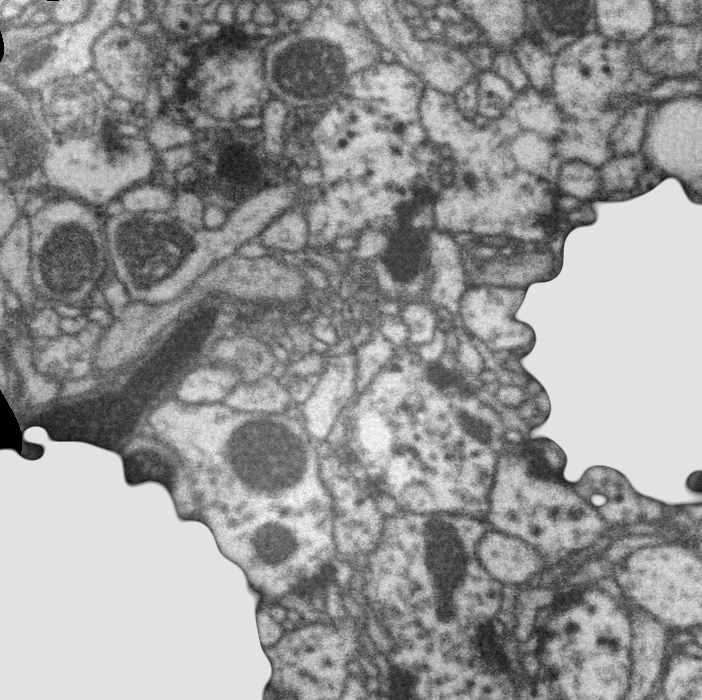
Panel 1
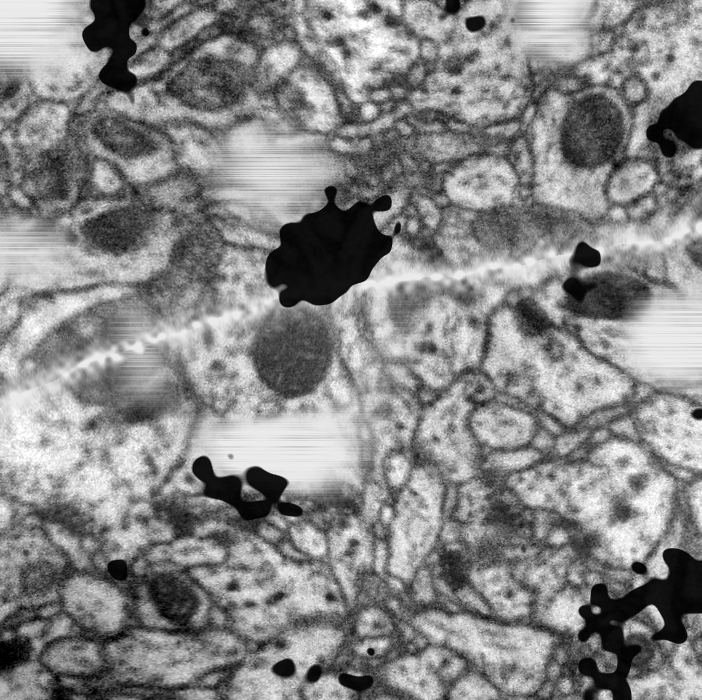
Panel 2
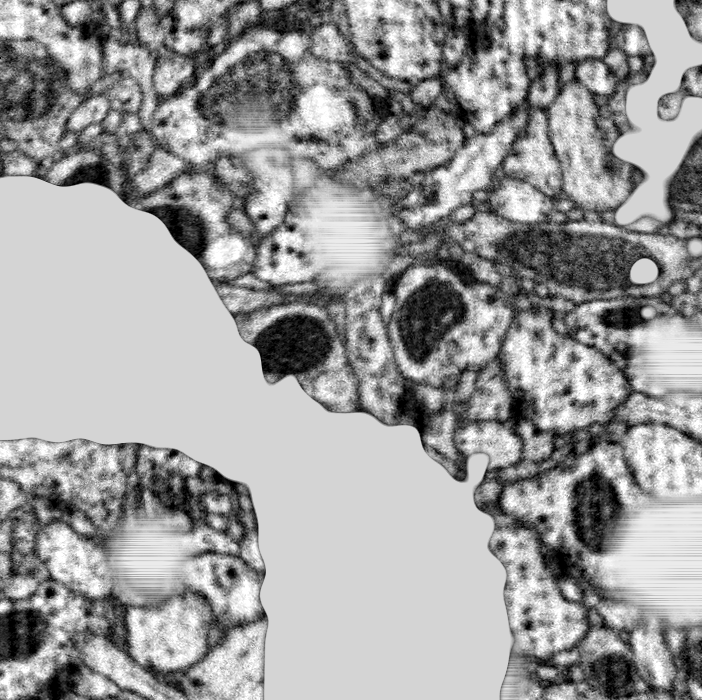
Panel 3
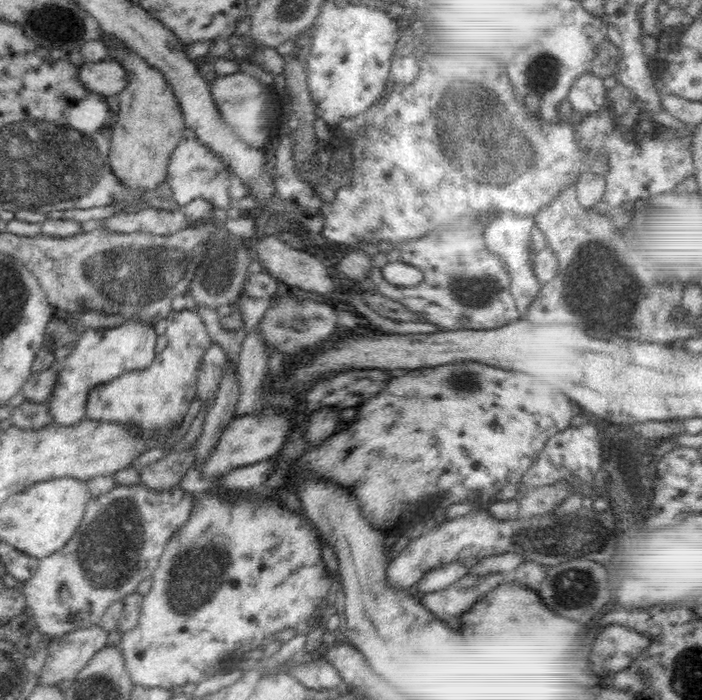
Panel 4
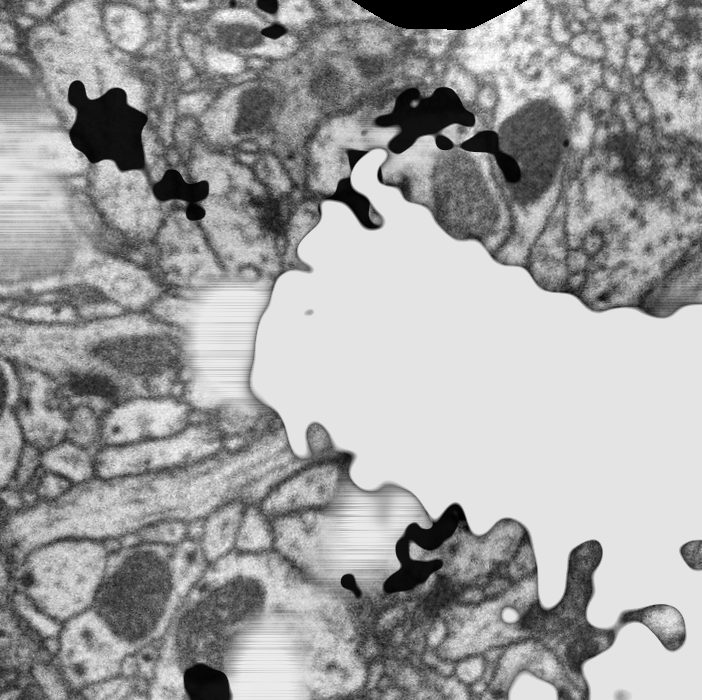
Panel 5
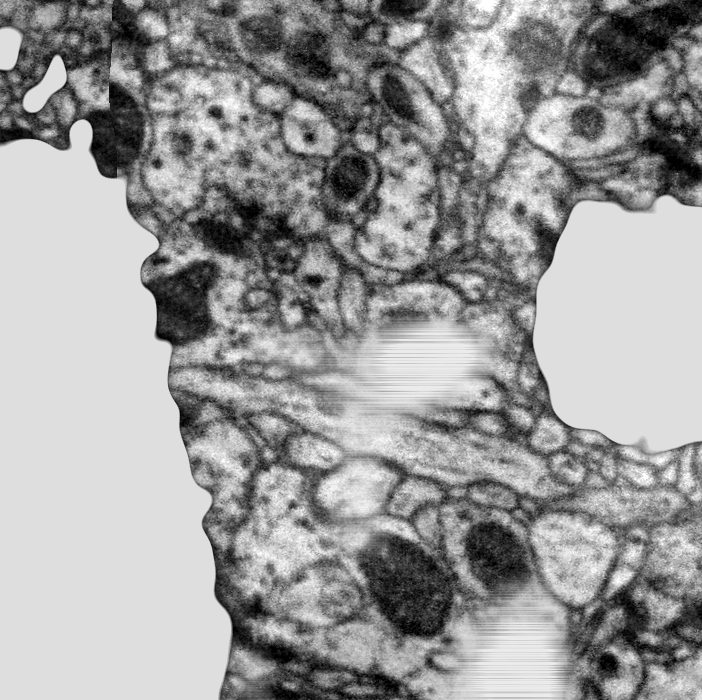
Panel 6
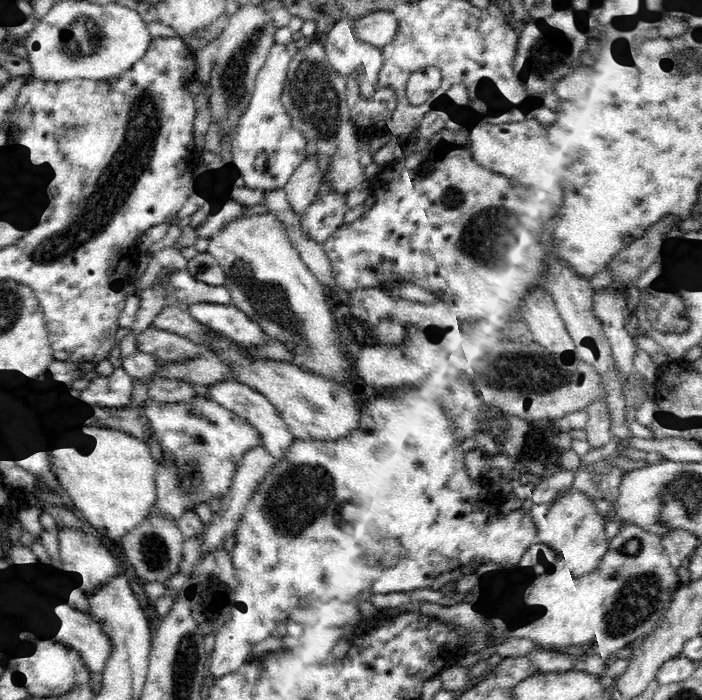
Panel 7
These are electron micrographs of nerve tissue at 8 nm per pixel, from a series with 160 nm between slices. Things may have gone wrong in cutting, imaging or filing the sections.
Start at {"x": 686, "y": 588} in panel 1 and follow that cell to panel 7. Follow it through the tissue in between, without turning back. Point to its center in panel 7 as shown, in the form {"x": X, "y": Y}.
{"x": 103, "y": 474}

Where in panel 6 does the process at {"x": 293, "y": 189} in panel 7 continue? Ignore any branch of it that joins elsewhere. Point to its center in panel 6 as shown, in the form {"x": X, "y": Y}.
{"x": 352, "y": 295}

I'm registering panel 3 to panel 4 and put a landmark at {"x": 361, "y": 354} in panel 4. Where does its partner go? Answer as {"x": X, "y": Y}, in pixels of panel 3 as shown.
{"x": 378, "y": 331}

